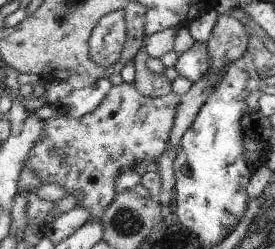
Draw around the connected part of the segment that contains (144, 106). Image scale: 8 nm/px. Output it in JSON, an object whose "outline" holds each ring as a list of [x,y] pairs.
{"outline":[[[124,81],[119,86],[113,85],[102,103],[80,119],[57,114],[44,121],[44,137],[35,143],[27,155],[25,166],[42,185],[58,184],[66,190],[66,196],[79,194],[78,207],[88,210],[88,222],[95,222],[118,196],[116,180],[122,172],[131,170],[140,162],[156,162],[169,150],[178,107],[179,96],[175,93],[149,98],[132,83]]]}

